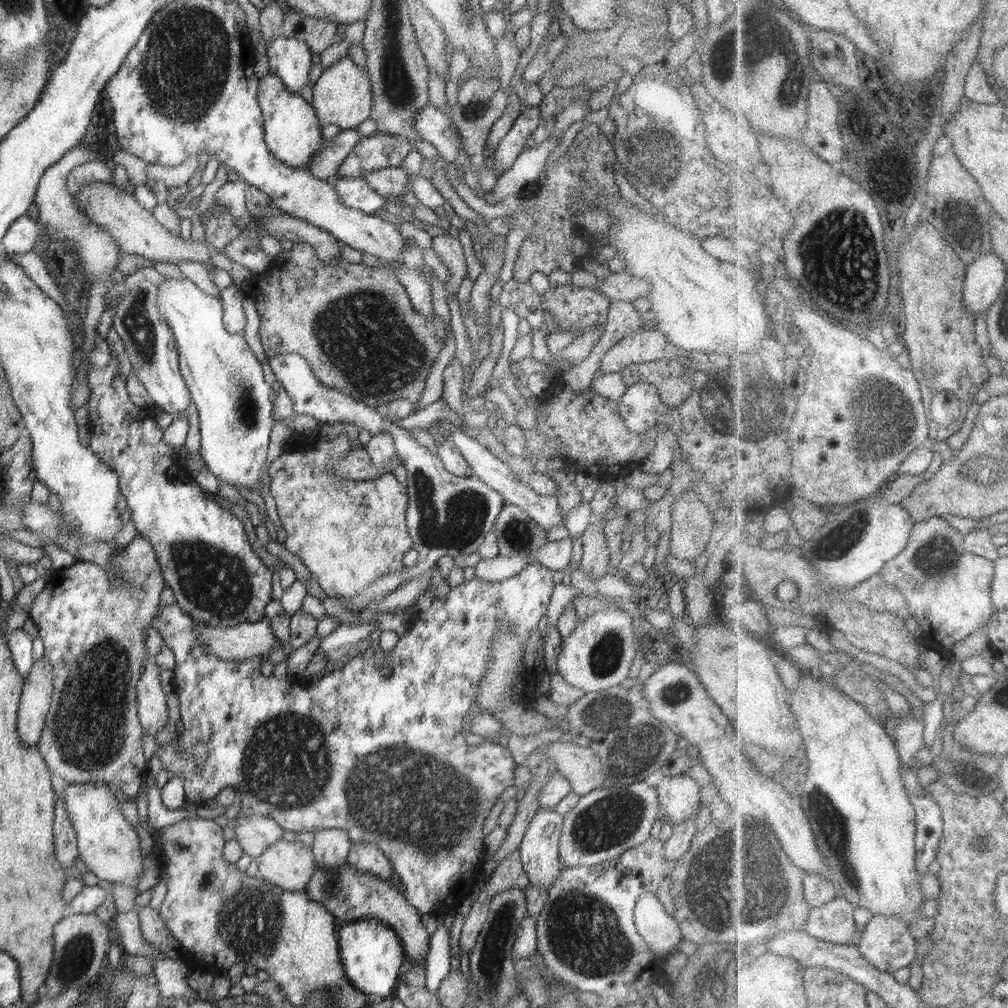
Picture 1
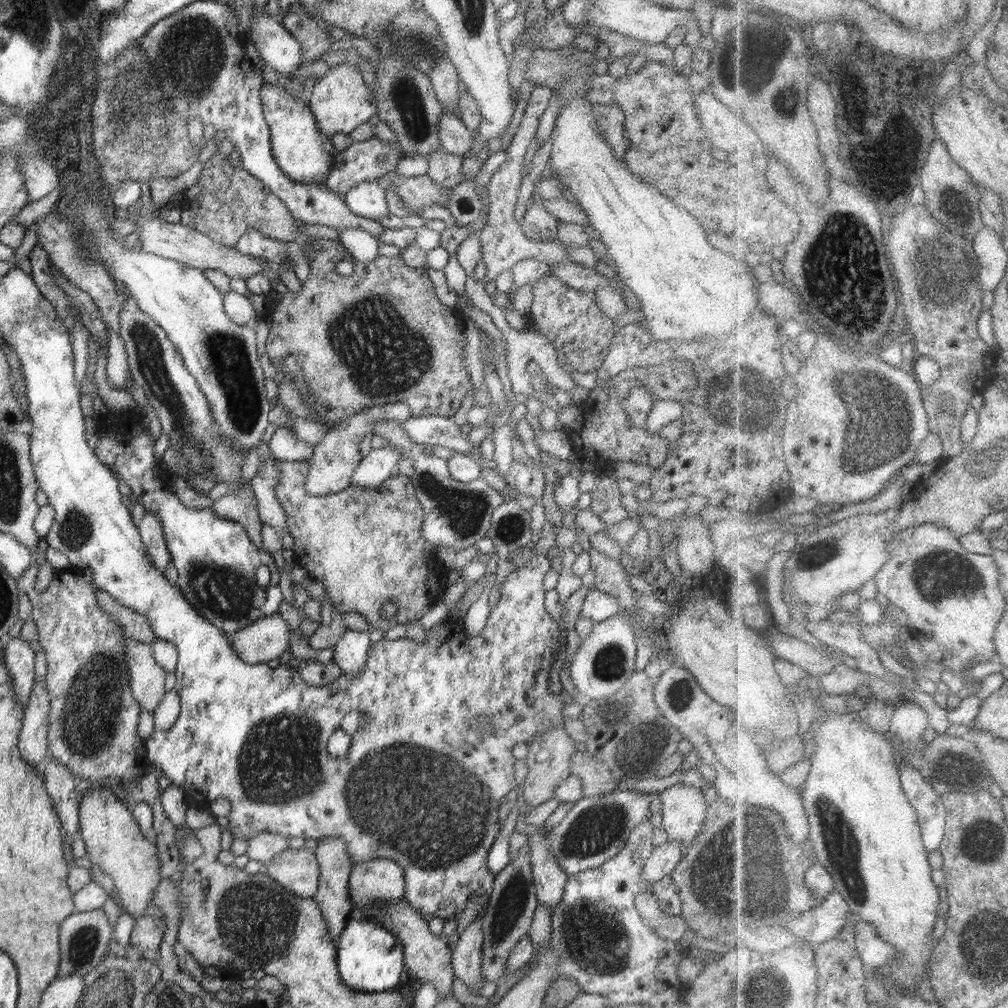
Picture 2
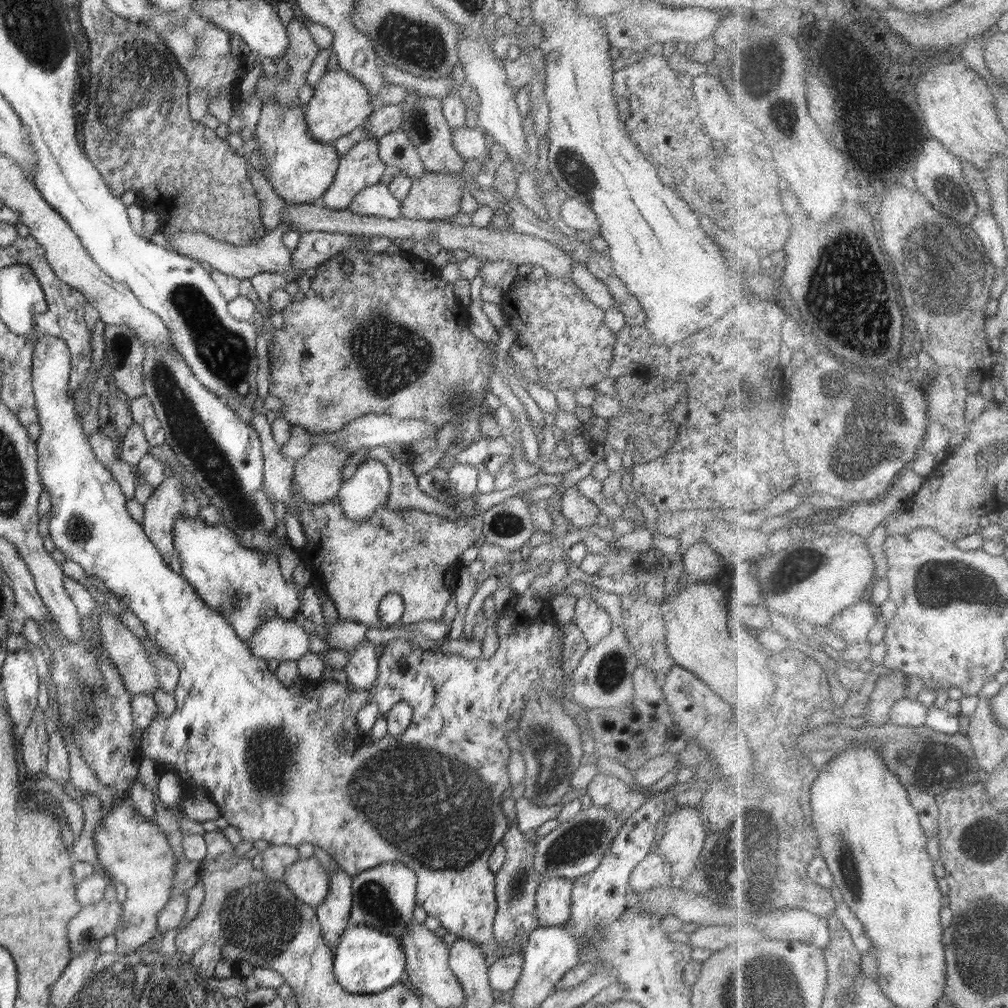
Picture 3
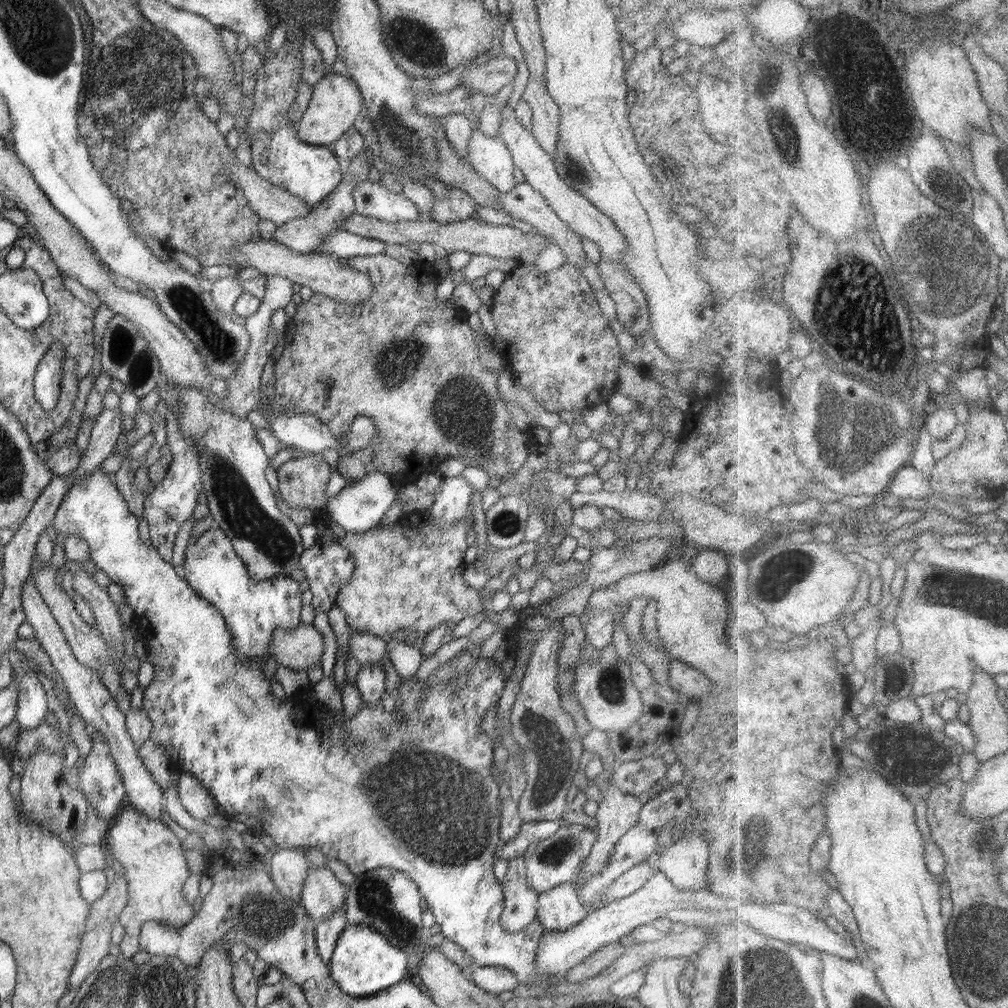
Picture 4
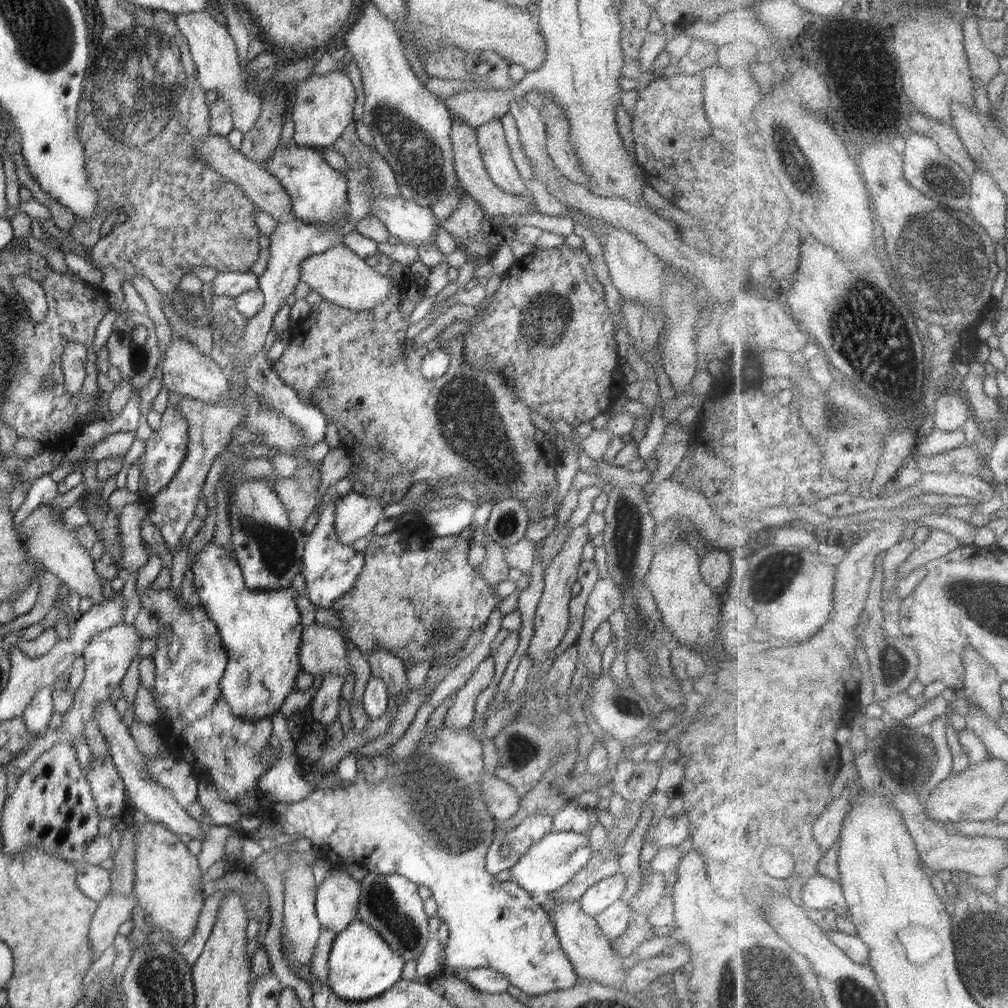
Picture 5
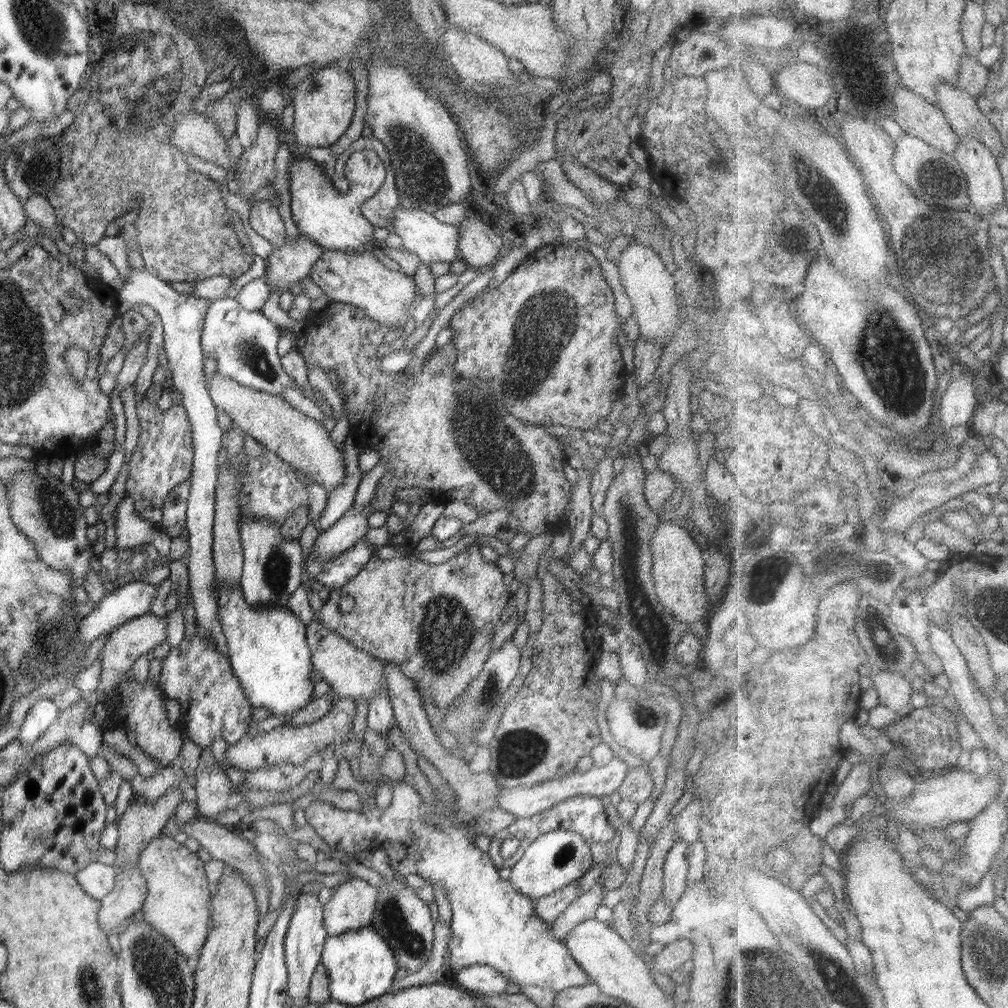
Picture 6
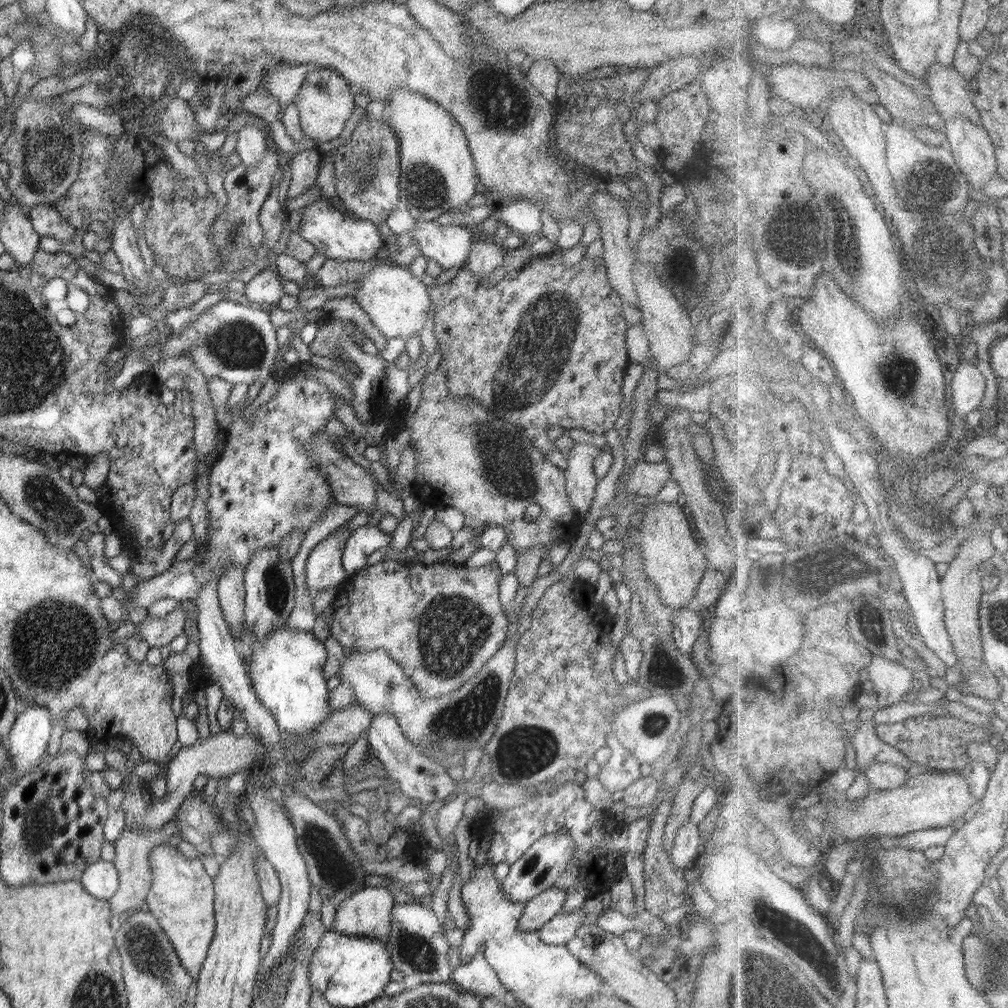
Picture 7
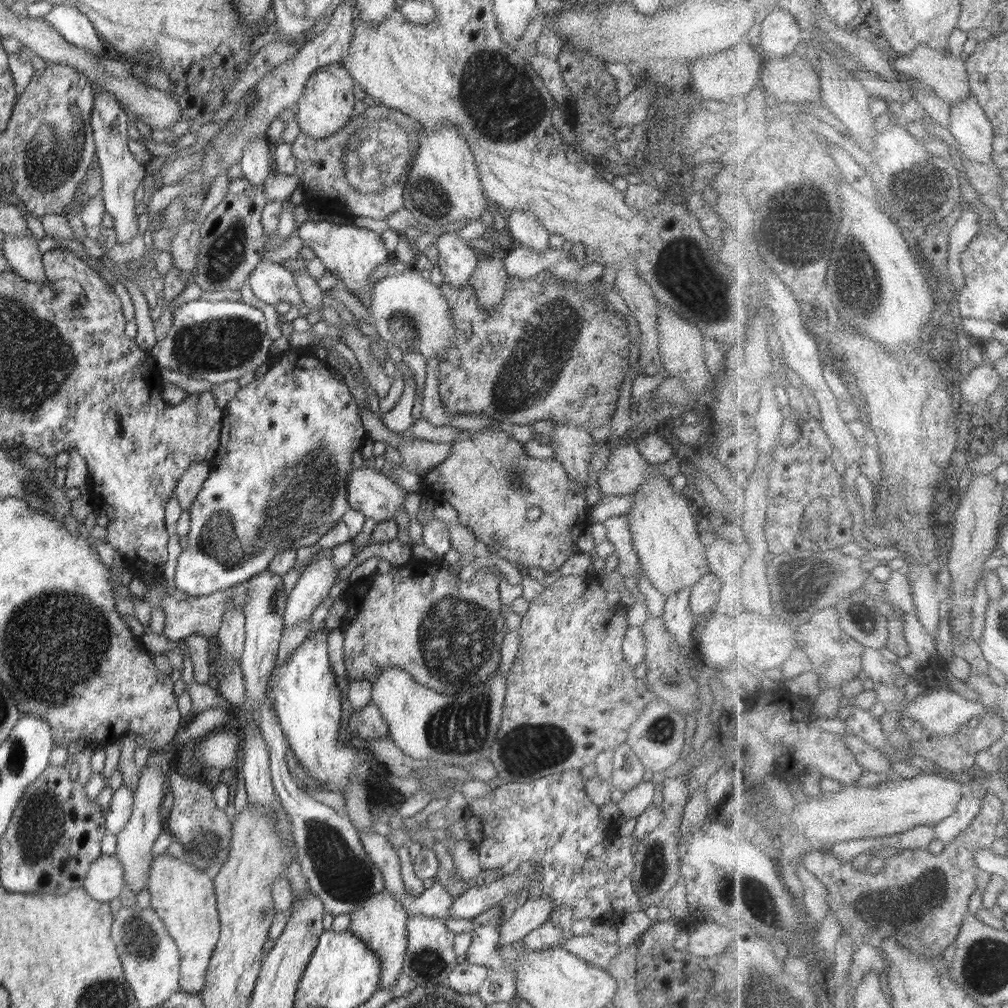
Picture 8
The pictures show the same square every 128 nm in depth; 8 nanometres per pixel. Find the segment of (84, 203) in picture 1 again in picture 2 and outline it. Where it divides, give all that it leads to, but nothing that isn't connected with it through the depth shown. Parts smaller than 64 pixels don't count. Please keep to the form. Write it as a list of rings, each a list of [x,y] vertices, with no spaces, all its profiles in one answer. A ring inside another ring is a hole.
[[[132,210],[126,219],[135,220],[136,226],[133,234],[139,237],[142,249],[154,253],[162,258],[172,258],[184,265],[198,269],[220,270],[232,278],[247,279],[249,276],[260,273],[266,259],[251,254],[244,254],[235,247],[227,247],[214,241],[214,239],[179,223],[170,223],[164,219],[156,218],[151,214],[141,215],[140,210]]]

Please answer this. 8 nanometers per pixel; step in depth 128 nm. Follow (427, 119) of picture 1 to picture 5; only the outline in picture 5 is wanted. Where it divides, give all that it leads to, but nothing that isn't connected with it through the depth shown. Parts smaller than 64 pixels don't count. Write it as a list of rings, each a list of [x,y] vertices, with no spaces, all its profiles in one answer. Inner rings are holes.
[[[492,119],[480,125],[476,132],[480,157],[492,182],[507,193],[531,195],[524,185],[526,180],[520,177],[512,161],[500,119]]]

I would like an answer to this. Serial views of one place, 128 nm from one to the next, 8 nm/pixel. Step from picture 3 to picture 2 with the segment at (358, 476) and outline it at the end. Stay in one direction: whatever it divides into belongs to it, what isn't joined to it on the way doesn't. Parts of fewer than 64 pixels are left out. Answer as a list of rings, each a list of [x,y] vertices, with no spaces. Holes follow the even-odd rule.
[[[390,444],[371,450],[364,457],[351,477],[351,486],[360,490],[376,490],[376,486],[388,481],[396,473],[397,463],[402,458]]]

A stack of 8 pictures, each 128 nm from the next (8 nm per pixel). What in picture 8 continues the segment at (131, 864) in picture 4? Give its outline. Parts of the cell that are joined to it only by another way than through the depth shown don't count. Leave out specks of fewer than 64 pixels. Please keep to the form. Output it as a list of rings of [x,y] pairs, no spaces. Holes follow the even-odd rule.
[[[163,853],[154,857],[151,862],[149,884],[147,886],[151,895],[149,907],[158,913],[158,916],[165,924],[165,929],[169,932],[169,935],[179,949],[180,991],[200,993],[202,988],[204,988],[204,984],[206,984],[208,964],[210,964],[213,951],[220,936],[220,920],[213,880],[206,872],[199,870],[198,867],[194,867],[185,859],[174,858]]]

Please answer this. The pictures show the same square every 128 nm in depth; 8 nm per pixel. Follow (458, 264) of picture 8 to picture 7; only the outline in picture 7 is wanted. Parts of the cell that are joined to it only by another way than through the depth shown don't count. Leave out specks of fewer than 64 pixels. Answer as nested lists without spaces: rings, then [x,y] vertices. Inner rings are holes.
[[[416,218],[416,228],[410,230],[426,258],[436,260],[442,268],[466,269],[470,256],[473,229],[460,226],[440,226],[436,220]]]

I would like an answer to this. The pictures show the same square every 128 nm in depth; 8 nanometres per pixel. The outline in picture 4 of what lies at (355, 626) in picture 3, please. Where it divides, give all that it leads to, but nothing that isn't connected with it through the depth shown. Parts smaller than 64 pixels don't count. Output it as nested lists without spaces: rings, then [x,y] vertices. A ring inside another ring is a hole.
[[[354,632],[348,638],[350,654],[361,666],[384,666],[384,656],[387,651],[387,641],[372,632]]]

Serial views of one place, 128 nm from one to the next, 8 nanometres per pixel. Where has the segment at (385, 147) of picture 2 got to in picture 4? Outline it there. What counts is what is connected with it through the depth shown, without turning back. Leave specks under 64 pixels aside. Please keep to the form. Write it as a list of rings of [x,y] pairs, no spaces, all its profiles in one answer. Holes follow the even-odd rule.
[[[365,149],[364,152],[358,154],[356,158],[350,160],[348,170],[346,174],[342,176],[338,188],[336,188],[330,196],[326,196],[317,207],[314,207],[312,212],[304,217],[292,219],[284,224],[277,225],[273,239],[280,242],[280,244],[284,244],[284,246],[288,246],[288,248],[292,248],[292,250],[296,250],[296,252],[312,253],[312,250],[318,248],[330,234],[334,234],[336,230],[340,230],[342,222],[344,222],[350,214],[355,213],[353,196],[356,183],[368,179],[369,166],[372,159],[368,159],[367,153],[368,150]]]

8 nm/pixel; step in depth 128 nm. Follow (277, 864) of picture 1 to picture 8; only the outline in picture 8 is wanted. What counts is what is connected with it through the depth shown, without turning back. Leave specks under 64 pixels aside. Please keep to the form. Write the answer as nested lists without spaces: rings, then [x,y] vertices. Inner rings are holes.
[[[385,890],[384,893],[370,896],[368,900],[364,900],[364,904],[358,910],[354,910],[350,914],[350,918],[351,922],[348,930],[379,957],[379,962],[382,964],[380,988],[396,989],[398,976],[402,973],[402,966],[404,966],[408,943],[406,936],[408,915],[404,906]]]

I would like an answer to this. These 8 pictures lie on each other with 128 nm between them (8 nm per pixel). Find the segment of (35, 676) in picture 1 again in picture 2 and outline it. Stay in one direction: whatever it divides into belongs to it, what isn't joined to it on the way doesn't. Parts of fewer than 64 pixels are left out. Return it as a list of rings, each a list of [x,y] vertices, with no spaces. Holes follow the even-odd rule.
[[[35,680],[24,714],[18,741],[21,757],[32,765],[43,765],[48,753],[50,694],[45,680]]]

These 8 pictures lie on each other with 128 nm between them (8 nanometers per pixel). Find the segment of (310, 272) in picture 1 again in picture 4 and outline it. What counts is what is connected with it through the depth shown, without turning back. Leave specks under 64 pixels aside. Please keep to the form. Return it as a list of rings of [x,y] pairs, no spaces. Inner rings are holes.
[[[385,252],[374,256],[354,256],[354,258],[339,258],[339,260],[346,261],[352,269],[366,273],[370,277],[370,281],[372,281],[372,289],[374,289],[374,292],[362,304],[344,304],[344,302],[338,302],[338,300],[328,298],[324,294],[316,293],[309,300],[298,303],[296,313],[286,327],[287,338],[284,350],[282,350],[282,356],[276,359],[274,364],[276,396],[274,396],[271,404],[272,413],[301,412],[316,415],[318,420],[329,426],[329,429],[336,438],[340,438],[342,434],[349,432],[352,422],[357,417],[370,416],[374,420],[376,432],[378,432],[374,435],[374,439],[364,449],[354,449],[354,451],[338,449],[340,460],[336,472],[340,473],[349,482],[361,480],[372,472],[382,472],[384,475],[394,479],[397,485],[401,487],[402,482],[406,484],[414,483],[425,473],[437,474],[437,469],[441,463],[449,458],[457,458],[456,456],[463,458],[468,467],[479,467],[482,469],[488,474],[490,479],[502,479],[505,477],[511,470],[509,468],[508,443],[506,443],[508,435],[506,435],[506,432],[510,431],[508,430],[508,426],[514,421],[512,413],[507,408],[507,404],[516,405],[516,403],[512,403],[512,400],[508,400],[508,398],[499,392],[498,373],[491,372],[482,366],[479,352],[476,348],[476,334],[467,322],[469,313],[450,306],[448,300],[441,301],[435,297],[438,284],[434,284],[432,278],[434,278],[434,274],[437,272],[434,272],[430,268],[430,263],[424,264],[422,262],[422,272],[420,272],[418,268],[412,268],[412,265],[405,266]]]

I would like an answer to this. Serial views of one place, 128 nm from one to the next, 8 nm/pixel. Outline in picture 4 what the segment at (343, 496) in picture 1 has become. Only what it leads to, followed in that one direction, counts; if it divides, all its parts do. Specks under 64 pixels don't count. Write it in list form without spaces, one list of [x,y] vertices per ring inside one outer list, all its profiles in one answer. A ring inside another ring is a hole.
[[[417,511],[417,514],[410,514],[410,528],[408,518],[404,522],[394,522],[392,526],[376,526],[376,528],[356,534],[344,530],[334,521],[327,522],[327,526],[332,529],[332,536],[336,543],[340,543],[354,557],[352,578],[348,584],[340,588],[335,603],[345,613],[346,621],[354,632],[372,632],[381,639],[391,642],[390,638],[396,638],[402,630],[406,632],[412,630],[416,632],[419,642],[434,628],[446,624],[453,629],[468,616],[478,613],[489,614],[490,611],[484,610],[479,590],[469,586],[462,579],[462,574],[467,567],[464,561],[468,548],[466,538],[468,531],[474,526],[473,518],[442,528],[440,524],[432,522],[430,514],[422,520]]]

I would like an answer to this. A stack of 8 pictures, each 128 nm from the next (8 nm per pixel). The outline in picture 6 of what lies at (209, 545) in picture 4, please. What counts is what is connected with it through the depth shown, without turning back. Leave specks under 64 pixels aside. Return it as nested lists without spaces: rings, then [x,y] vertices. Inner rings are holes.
[[[216,580],[214,589],[229,663],[252,708],[262,706],[282,718],[300,712],[312,700],[315,685],[309,674],[313,671],[312,651],[306,640],[306,625],[288,608],[252,609],[245,602],[240,584],[226,588]]]

